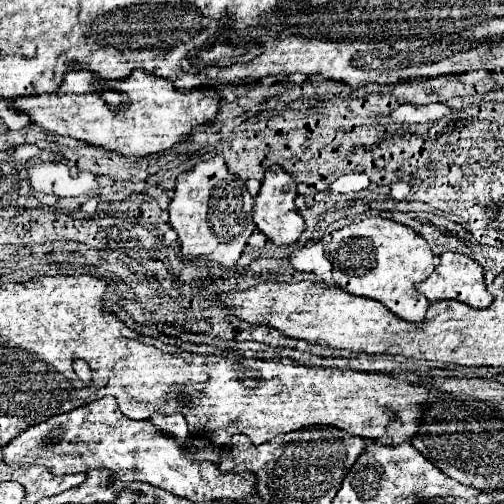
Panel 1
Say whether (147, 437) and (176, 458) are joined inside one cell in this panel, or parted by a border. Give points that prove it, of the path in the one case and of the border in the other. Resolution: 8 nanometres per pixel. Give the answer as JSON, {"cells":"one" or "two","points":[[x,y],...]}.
{"cells":"one","points":[[161,444]]}

